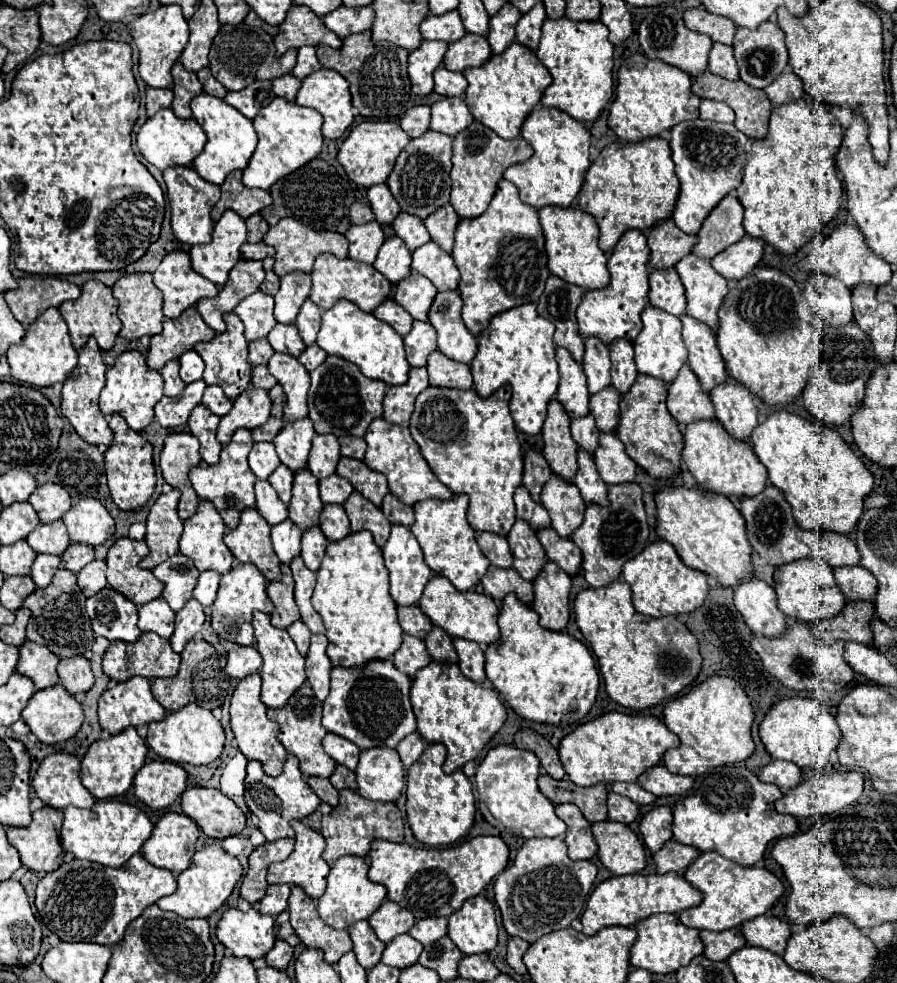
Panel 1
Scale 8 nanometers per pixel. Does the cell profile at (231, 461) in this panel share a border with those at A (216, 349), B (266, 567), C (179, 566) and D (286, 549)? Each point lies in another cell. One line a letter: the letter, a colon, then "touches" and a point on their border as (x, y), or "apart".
A: apart
B: touches (239, 518)
C: apart
D: apart

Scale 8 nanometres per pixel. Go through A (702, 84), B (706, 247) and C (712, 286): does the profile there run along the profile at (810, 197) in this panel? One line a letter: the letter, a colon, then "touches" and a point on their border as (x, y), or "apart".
A: touches (767, 128)
B: touches (743, 212)
C: apart

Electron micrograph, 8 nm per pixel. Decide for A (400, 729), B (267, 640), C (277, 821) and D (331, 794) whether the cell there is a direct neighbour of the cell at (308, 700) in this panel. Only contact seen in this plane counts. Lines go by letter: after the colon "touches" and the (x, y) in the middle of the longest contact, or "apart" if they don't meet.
A: touches (321, 719)
B: touches (288, 699)
C: touches (298, 765)
D: touches (318, 776)

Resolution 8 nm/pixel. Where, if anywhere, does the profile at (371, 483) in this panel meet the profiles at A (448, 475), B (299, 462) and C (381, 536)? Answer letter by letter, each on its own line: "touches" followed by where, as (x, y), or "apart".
A: apart
B: apart
C: touches (366, 498)

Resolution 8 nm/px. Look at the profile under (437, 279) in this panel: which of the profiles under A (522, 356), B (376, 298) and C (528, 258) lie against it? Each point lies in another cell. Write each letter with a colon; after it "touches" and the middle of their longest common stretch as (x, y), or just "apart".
A: apart
B: apart
C: touches (457, 269)

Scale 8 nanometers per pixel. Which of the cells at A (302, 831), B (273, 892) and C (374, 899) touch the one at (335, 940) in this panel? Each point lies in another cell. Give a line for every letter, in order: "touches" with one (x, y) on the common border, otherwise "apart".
A: touches (304, 891)
B: touches (288, 898)
C: touches (324, 921)

